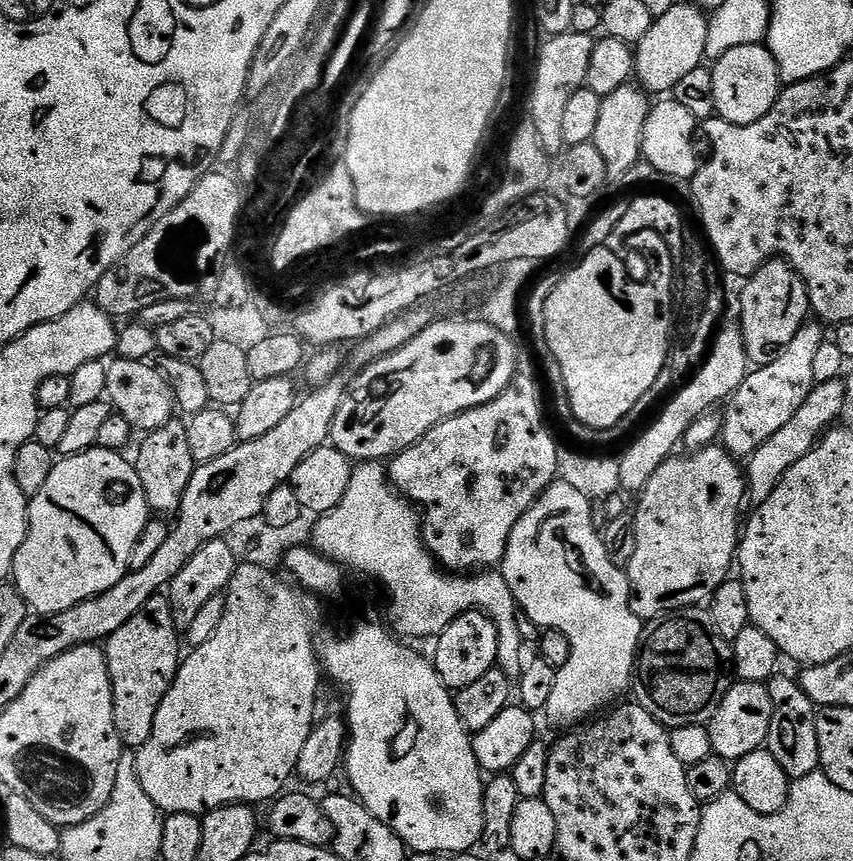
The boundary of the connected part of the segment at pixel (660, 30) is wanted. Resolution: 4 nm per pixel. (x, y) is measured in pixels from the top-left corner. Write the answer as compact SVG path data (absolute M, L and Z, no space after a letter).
M690 2L673 3L670 10L666 10L666 14L655 17L647 32L646 38L642 38L640 43L635 45L634 55L636 57L635 79L638 81L639 87L649 94L668 94L678 86L680 81L686 74L690 74L690 70L701 67L705 63L706 57L706 34L708 33L708 16L701 9L694 7Z

